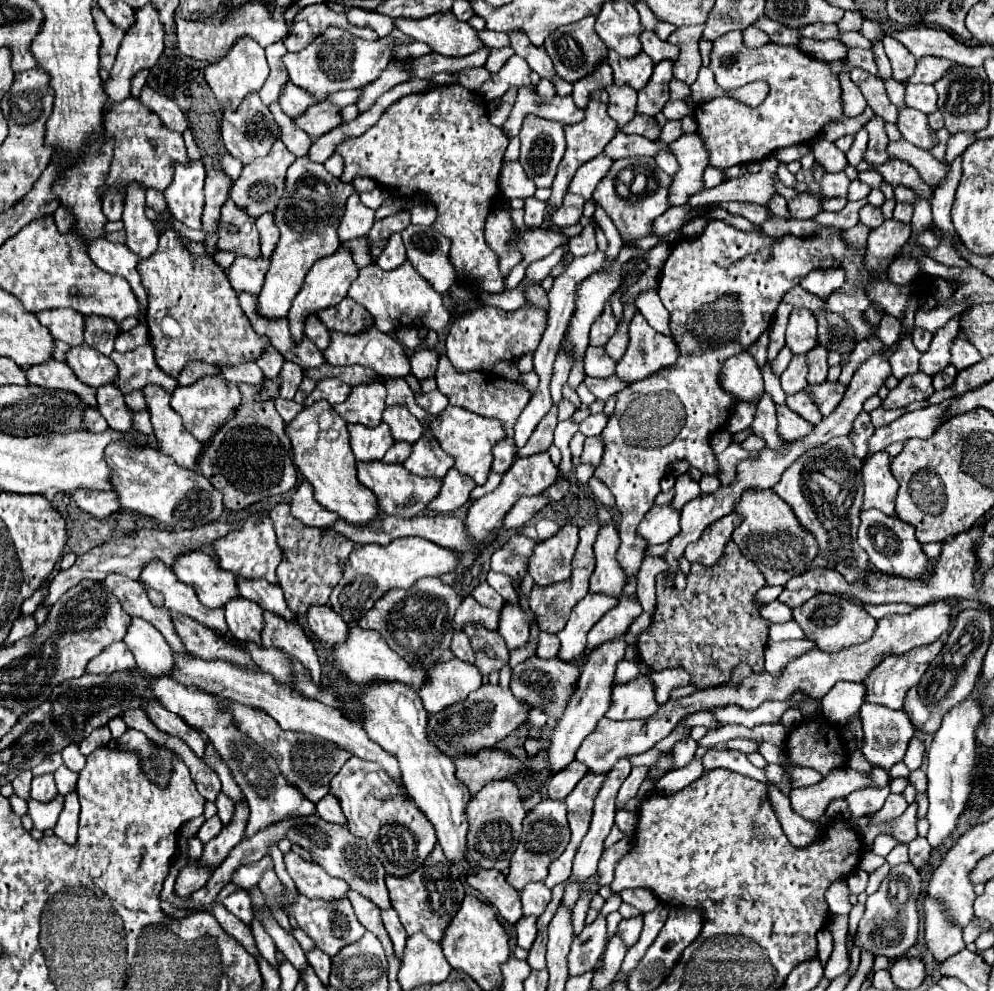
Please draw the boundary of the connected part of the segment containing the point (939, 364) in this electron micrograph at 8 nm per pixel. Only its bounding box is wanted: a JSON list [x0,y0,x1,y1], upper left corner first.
[920,317,960,375]

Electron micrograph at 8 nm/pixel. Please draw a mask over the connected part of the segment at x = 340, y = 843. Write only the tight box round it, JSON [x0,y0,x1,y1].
[192,815,392,909]

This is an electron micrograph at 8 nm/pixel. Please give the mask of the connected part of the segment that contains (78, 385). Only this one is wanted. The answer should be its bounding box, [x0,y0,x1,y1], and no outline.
[26,361,96,407]

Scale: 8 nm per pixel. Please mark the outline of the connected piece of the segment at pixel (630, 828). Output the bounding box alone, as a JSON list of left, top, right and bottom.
[614,810,638,836]

